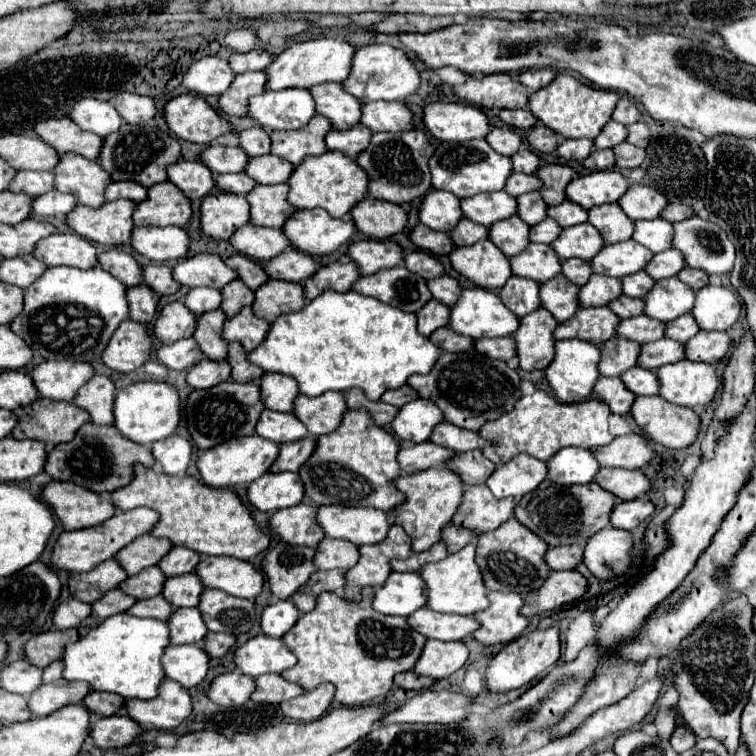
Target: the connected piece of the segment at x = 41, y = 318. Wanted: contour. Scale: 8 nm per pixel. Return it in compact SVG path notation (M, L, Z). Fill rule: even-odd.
M49 267L25 293L25 309L11 323L11 329L25 339L25 343L43 359L73 359L73 361L95 361L101 357L117 325L129 317L129 303L125 297L127 287L105 273L101 267L77 269L77 267Z

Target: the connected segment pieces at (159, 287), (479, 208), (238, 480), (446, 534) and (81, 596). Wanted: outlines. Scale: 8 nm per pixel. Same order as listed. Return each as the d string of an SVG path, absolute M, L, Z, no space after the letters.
M149 265L143 269L143 281L159 295L177 293L181 283L177 283L171 275L171 267L167 265Z
M507 191L479 193L477 197L461 199L461 209L467 219L491 227L493 223L517 213L517 199Z
M259 435L251 437L237 437L233 441L225 441L221 445L215 445L201 453L197 467L201 473L201 479L209 487L235 487L235 485L249 485L261 475L265 475L271 465L275 463L279 453L279 443L269 441Z
M447 525L443 529L443 541L447 543L447 551L449 553L457 553L467 543L471 543L473 537L477 537L477 533L473 533L471 529L461 529L457 525Z
M109 559L89 573L73 575L69 581L69 591L75 599L93 603L99 601L109 589L119 587L127 577L129 575L125 575L125 569L115 559Z

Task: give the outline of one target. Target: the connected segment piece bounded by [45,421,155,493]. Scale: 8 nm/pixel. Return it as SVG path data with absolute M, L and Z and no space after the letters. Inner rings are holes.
M89 421L85 427L81 427L75 433L71 449L55 447L49 451L49 461L45 465L45 471L59 481L73 481L95 493L99 491L111 493L129 485L129 481L133 479L135 463L145 463L147 467L153 467L155 461L153 461L151 449L125 441L125 437L121 437L121 433L117 433L117 429L113 427L99 427ZM99 483L101 483L101 489L99 489Z

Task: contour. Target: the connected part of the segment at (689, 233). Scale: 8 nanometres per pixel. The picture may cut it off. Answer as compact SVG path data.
M691 217L681 223L673 223L673 227L673 247L685 253L689 267L705 269L709 275L729 273L733 269L735 247L719 225Z

